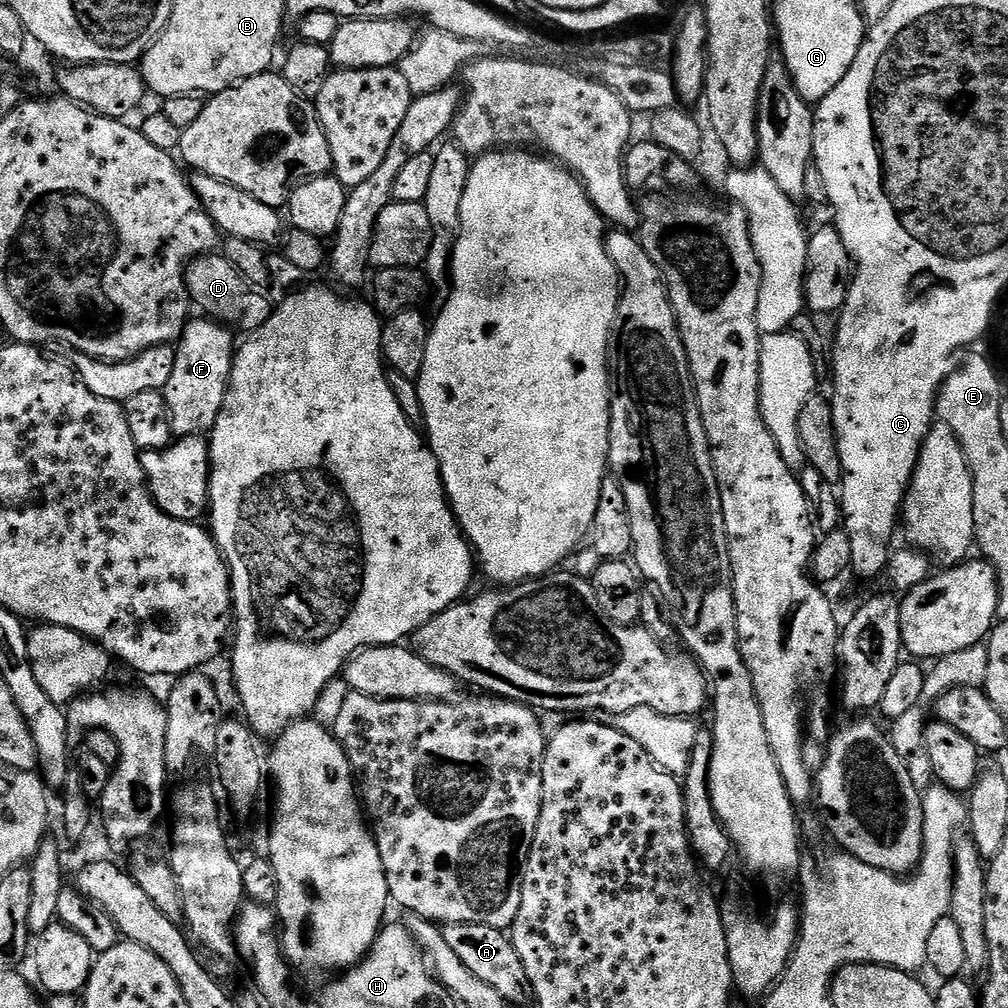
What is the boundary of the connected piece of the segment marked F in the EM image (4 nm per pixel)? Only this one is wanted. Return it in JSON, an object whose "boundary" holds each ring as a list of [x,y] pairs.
{"boundary":[[[211,318],[196,319],[189,319],[175,345],[174,371],[170,374],[170,382],[166,382],[162,389],[170,410],[173,433],[180,438],[211,433],[226,402],[228,383],[238,351],[237,337],[229,327]]]}

